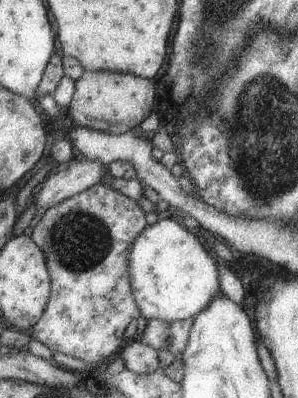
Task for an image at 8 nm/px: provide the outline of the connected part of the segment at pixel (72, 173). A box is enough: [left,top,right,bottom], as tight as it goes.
[35,158,107,215]

